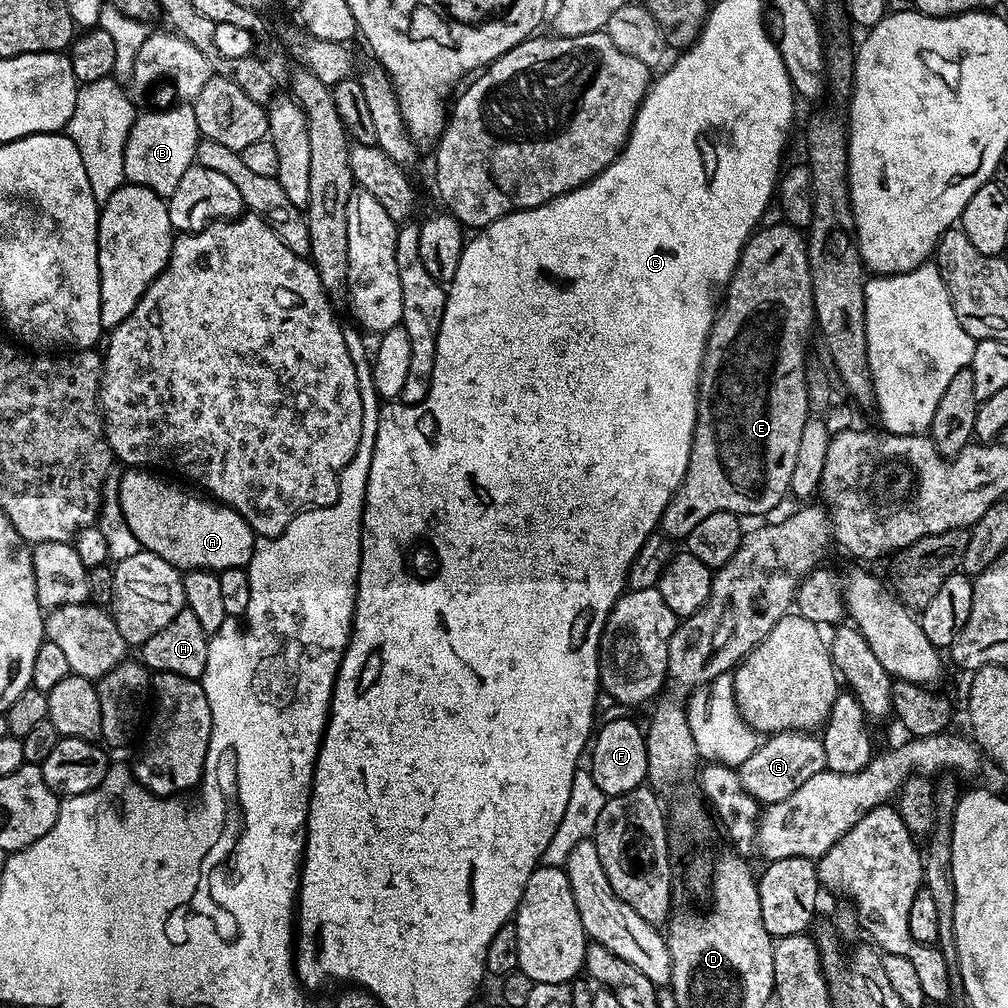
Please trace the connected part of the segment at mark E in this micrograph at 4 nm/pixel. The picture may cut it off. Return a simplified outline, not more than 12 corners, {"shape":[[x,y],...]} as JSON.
{"shape":[[753,232],[662,530],[764,516],[810,419],[805,233]]}

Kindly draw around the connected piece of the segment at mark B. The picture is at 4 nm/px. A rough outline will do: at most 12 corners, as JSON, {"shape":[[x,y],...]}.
{"shape":[[192,104],[141,111],[125,181],[165,198],[202,139]]}

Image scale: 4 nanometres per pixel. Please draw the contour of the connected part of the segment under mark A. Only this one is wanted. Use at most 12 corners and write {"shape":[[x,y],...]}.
{"shape":[[148,470],[118,483],[141,549],[175,568],[252,561],[257,537],[227,504]]}

